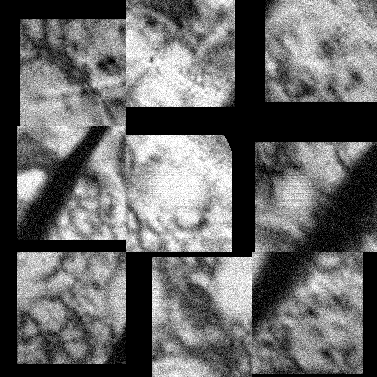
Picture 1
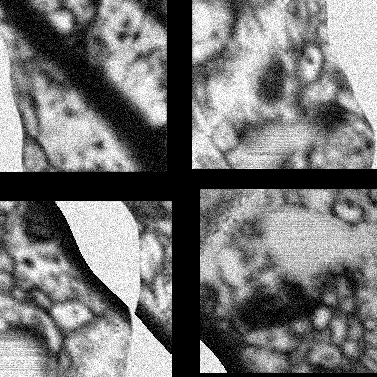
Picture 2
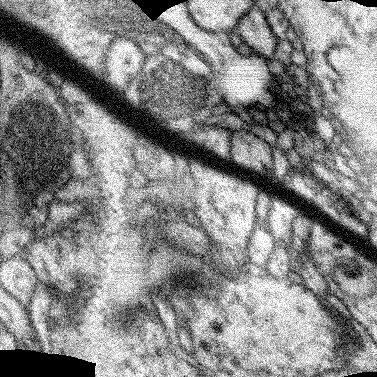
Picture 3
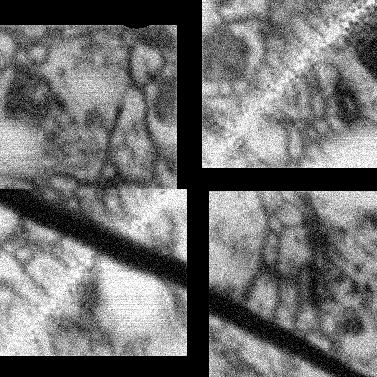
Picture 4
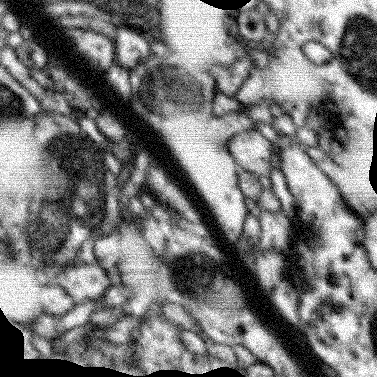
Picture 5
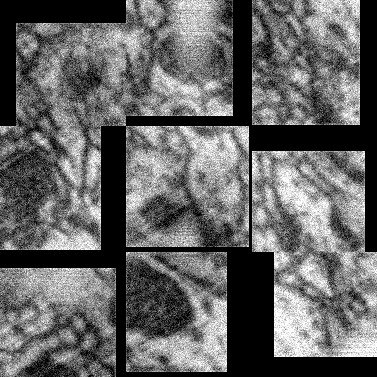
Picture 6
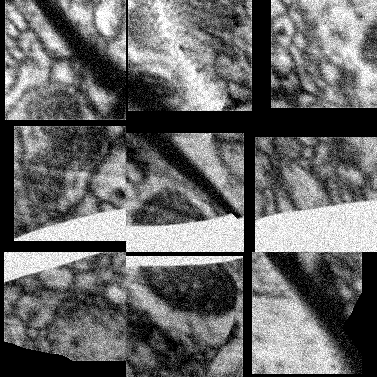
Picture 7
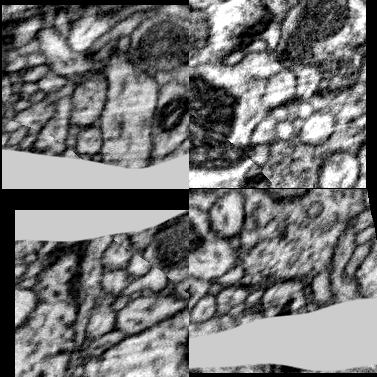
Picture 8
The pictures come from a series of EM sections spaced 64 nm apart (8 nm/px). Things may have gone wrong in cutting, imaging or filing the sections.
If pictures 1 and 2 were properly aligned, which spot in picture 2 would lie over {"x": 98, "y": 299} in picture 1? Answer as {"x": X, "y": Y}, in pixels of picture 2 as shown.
{"x": 247, "y": 100}

